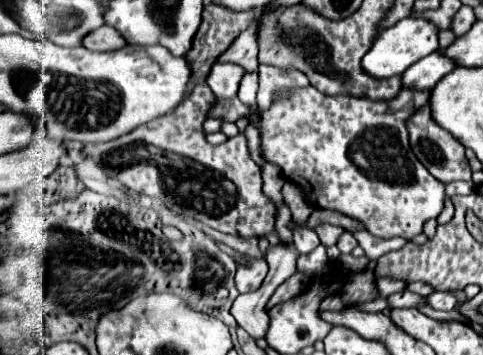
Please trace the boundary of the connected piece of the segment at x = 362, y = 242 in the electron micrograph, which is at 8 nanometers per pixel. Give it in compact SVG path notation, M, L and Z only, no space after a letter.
M354 231L352 235L358 241L358 245L364 249L370 263L374 263L378 257L382 257L388 251L400 249L406 243L400 237L396 237L396 239L378 239L378 237L372 237L370 233L364 233L364 231Z

